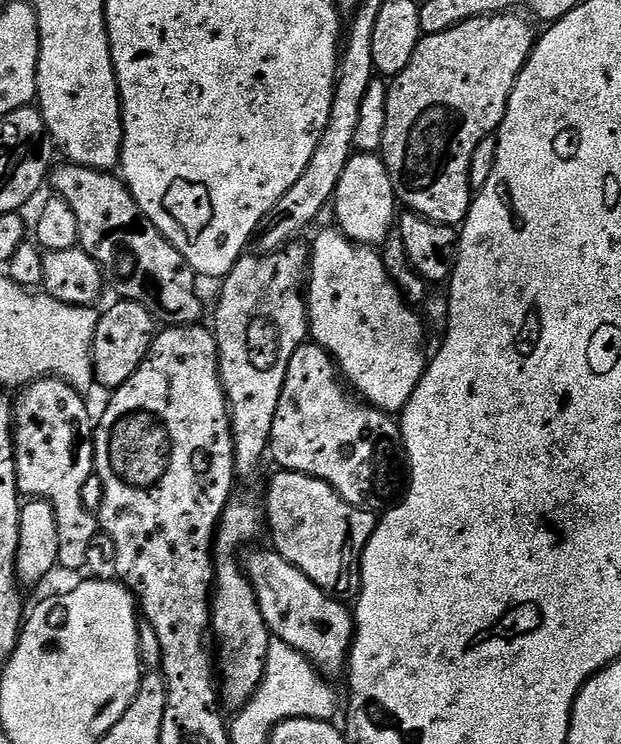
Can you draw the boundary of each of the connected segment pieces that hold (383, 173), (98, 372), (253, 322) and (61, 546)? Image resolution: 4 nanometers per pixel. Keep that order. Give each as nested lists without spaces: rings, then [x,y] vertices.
[[[353,154],[350,158],[350,162],[346,166],[346,170],[342,170],[342,178],[338,182],[338,186],[336,187],[336,194],[334,197],[334,224],[335,227],[339,228],[344,235],[350,237],[352,240],[356,241],[357,244],[367,244],[369,246],[380,246],[380,243],[383,242],[384,239],[387,238],[388,235],[393,235],[394,225],[398,220],[398,201],[396,198],[396,191],[394,190],[394,186],[392,185],[392,179],[390,178],[390,174],[388,173],[388,168],[384,164],[383,159],[379,155],[376,154]]]
[[[123,298],[115,301],[113,308],[103,309],[100,312],[98,330],[94,334],[92,347],[92,361],[96,384],[99,387],[115,390],[121,388],[132,377],[134,370],[146,358],[152,345],[152,337],[158,331],[157,321],[144,305]]]
[[[293,242],[276,252],[245,254],[223,277],[224,289],[216,304],[214,331],[220,355],[220,377],[228,396],[228,410],[232,414],[232,437],[237,477],[252,476],[260,468],[264,456],[269,455],[272,443],[274,414],[278,414],[278,398],[286,382],[286,366],[294,358],[294,350],[309,339],[306,277],[310,248],[307,243]]]
[[[45,378],[33,380],[19,389],[14,400],[14,475],[21,497],[48,500],[58,522],[58,562],[62,567],[83,569],[88,551],[98,536],[98,516],[85,508],[82,502],[82,486],[86,478],[94,475],[96,442],[94,439],[94,416],[88,413],[85,397],[75,392],[65,380]]]

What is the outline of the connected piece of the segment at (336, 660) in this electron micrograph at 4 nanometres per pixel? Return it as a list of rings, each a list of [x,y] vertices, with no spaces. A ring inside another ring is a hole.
[[[274,550],[247,553],[242,567],[254,586],[262,618],[275,639],[294,646],[308,657],[325,677],[333,678],[345,671],[352,651],[354,616],[347,603],[323,592],[302,570],[286,562]]]

